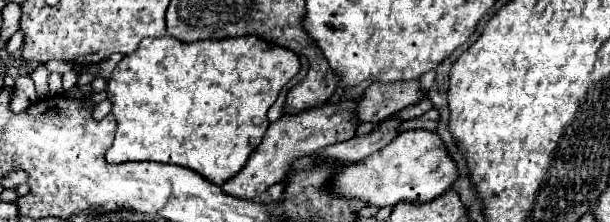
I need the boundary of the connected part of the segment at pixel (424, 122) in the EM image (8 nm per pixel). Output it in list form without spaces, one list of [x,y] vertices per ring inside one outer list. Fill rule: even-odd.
[[[432,108],[430,112],[422,114],[420,118],[406,120],[398,132],[404,132],[404,130],[416,130],[416,128],[424,128],[424,130],[436,130],[436,128],[438,128],[438,120],[440,120],[440,112],[438,112],[436,108]]]

